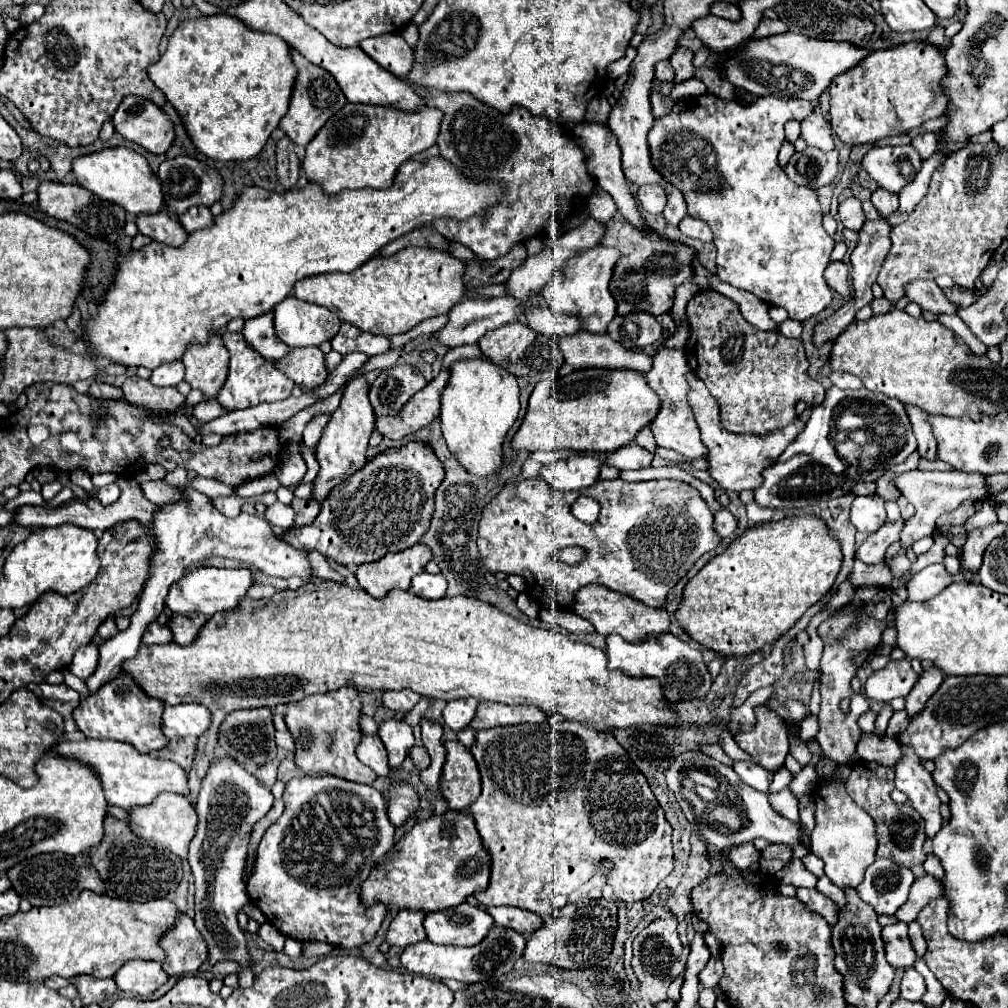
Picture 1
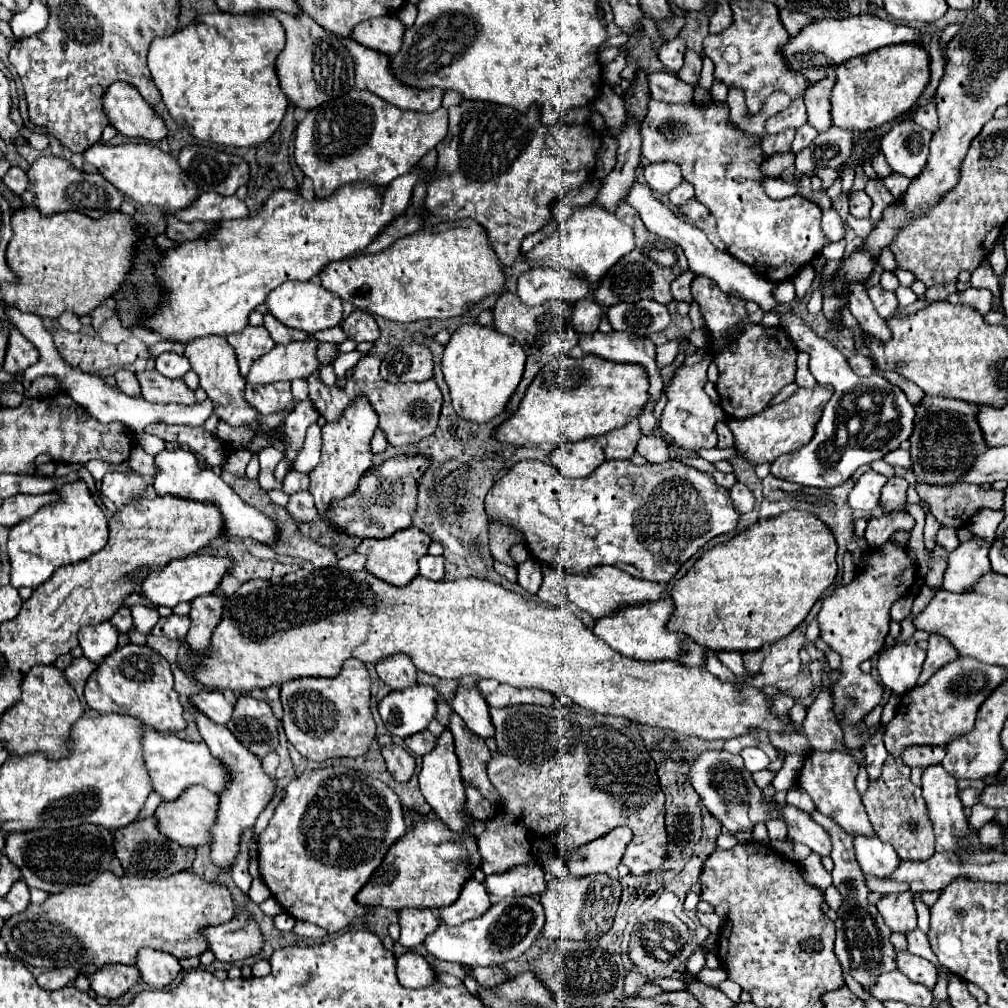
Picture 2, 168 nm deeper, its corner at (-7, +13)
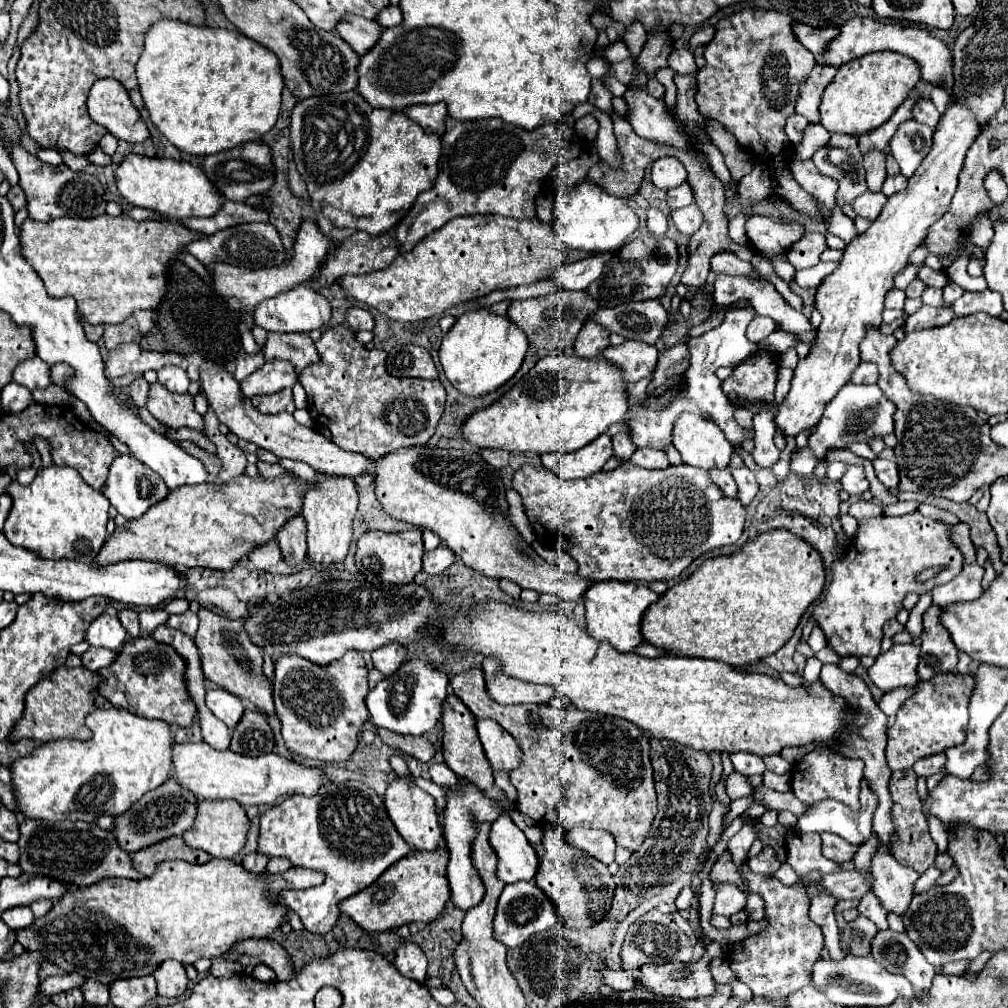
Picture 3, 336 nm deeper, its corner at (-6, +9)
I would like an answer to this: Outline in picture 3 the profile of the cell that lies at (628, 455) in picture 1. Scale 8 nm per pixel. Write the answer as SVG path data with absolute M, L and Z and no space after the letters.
M637 449L631 459L629 459L633 465L637 467L643 467L643 469L667 469L669 467L669 461L667 461L667 455L665 451L659 451L659 449Z

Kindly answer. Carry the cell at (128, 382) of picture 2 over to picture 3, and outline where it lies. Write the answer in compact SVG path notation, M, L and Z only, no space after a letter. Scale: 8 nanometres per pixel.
M141 377L141 379L133 381L133 385L129 387L129 393L139 407L145 407L145 401L147 401L147 395L149 395L149 383Z

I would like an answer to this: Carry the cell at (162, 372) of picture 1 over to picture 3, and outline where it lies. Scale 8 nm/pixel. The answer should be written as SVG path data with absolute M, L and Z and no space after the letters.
M163 367L157 371L159 383L167 387L171 393L187 393L189 389L189 377L179 367Z

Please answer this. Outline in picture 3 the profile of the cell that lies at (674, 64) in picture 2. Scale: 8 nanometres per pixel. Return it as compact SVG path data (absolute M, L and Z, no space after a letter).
M685 47L673 49L667 61L669 61L669 67L671 67L675 73L689 75L689 73L695 73L695 71L697 71L697 65L695 65L695 59L693 59L693 53L691 53L689 49L685 49Z

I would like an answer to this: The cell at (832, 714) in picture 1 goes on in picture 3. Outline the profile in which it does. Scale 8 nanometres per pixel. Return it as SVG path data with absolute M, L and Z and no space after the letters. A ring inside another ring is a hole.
M919 511L891 517L877 515L861 519L859 531L841 559L831 565L831 583L827 593L813 609L813 619L823 629L829 647L841 657L879 655L883 623L893 619L903 607L907 593L929 593L933 587L955 579L963 565L963 553L951 541L949 523L923 517ZM933 565L947 565L941 575L927 583L915 583L915 575Z

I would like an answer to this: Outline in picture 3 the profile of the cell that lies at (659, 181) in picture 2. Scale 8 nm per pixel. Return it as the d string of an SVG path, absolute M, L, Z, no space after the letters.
M661 157L653 163L653 171L651 171L651 181L659 187L659 189L673 189L681 183L687 181L687 171L683 167L683 163L677 157Z

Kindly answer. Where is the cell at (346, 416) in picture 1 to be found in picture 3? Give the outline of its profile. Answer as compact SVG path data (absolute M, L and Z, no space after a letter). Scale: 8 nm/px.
M323 477L323 485L315 485L303 501L303 517L307 521L307 559L317 565L333 565L347 557L353 517L357 511L357 489L347 477Z

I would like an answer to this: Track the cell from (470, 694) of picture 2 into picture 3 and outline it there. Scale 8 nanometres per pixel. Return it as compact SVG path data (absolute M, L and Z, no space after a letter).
M477 719L477 733L483 743L485 757L493 771L511 773L521 765L521 747L519 743L495 721Z

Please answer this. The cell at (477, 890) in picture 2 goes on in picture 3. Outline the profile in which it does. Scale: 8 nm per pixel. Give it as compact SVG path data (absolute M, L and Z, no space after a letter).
M459 777L457 787L445 789L445 799L447 799L447 805L445 805L445 817L443 817L443 831L445 831L445 841L447 841L447 849L449 849L447 879L451 885L451 901L455 905L459 905L459 909L467 911L471 905L477 905L485 893L483 881L471 863L471 845L477 837L477 825L499 817L501 805L495 799L489 799L477 785L473 785L471 781L467 781L463 777Z

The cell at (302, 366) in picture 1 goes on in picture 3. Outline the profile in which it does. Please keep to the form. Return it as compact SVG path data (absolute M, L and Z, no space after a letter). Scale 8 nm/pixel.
M267 361L261 369L251 373L239 383L241 395L251 399L255 395L273 395L285 387L293 387L297 381L295 369L287 361Z

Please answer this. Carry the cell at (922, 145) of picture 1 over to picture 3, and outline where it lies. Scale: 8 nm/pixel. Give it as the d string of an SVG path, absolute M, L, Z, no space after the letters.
M923 95L923 97L917 99L917 103L915 103L915 107L913 107L913 117L915 117L919 123L925 123L925 125L929 125L931 129L935 129L935 127L939 125L939 117L941 117L941 115L939 115L939 111L935 109L931 97L929 97L929 95Z

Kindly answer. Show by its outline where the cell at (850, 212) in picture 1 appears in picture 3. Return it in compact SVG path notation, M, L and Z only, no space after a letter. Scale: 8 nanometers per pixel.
M867 191L867 193L863 193L861 197L855 199L853 211L855 211L857 215L873 221L873 219L877 219L877 215L881 213L885 201L887 201L887 197L885 197L883 193L871 193L871 191Z

